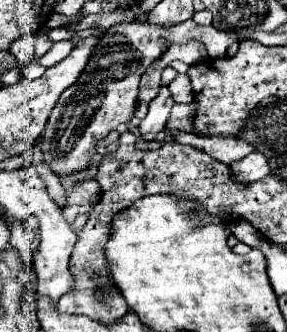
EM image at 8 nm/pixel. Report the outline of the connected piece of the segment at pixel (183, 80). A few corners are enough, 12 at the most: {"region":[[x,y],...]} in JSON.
{"region":[[178,75],[168,85],[176,103],[194,99],[188,75]]}

